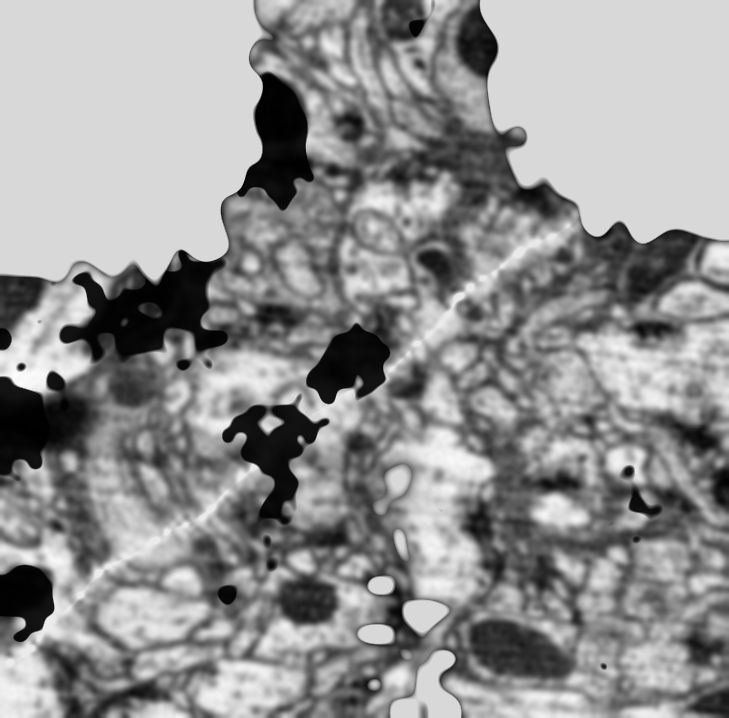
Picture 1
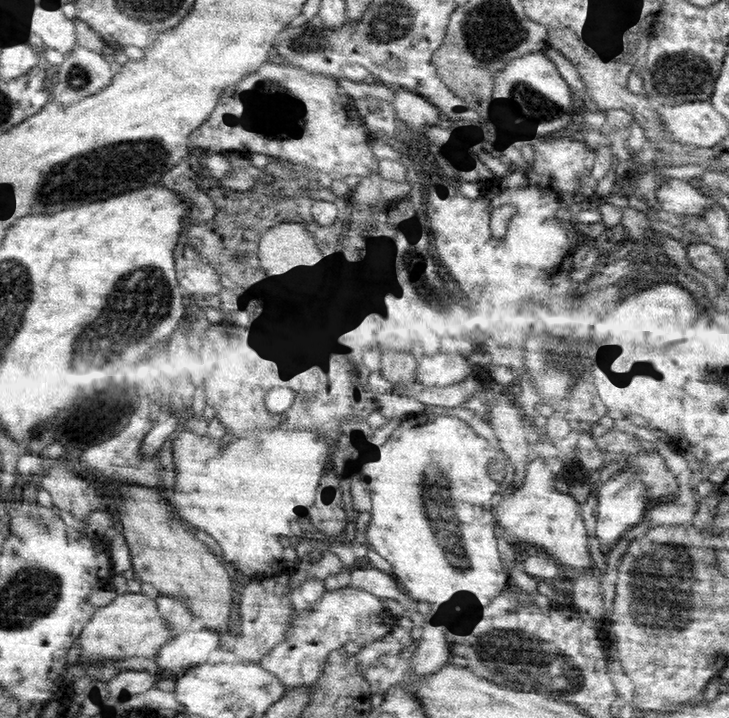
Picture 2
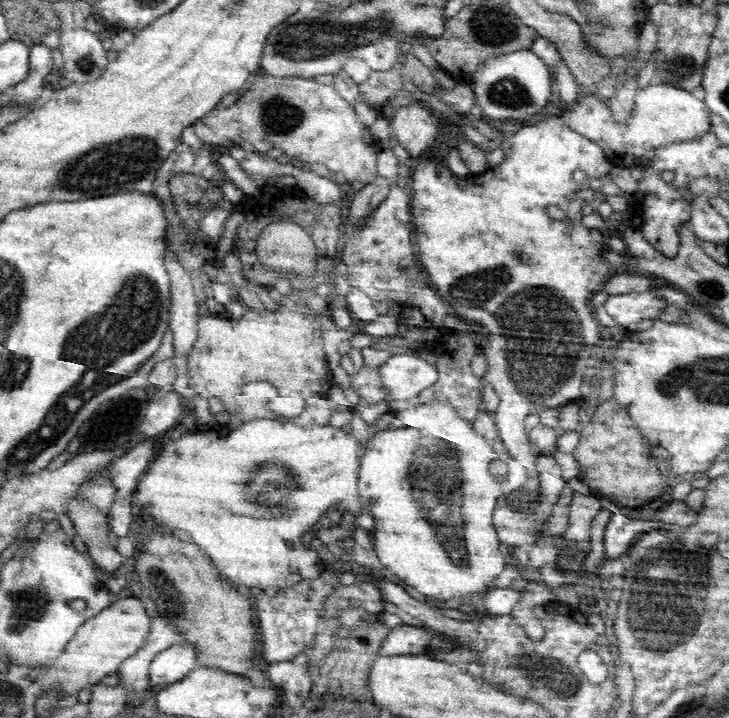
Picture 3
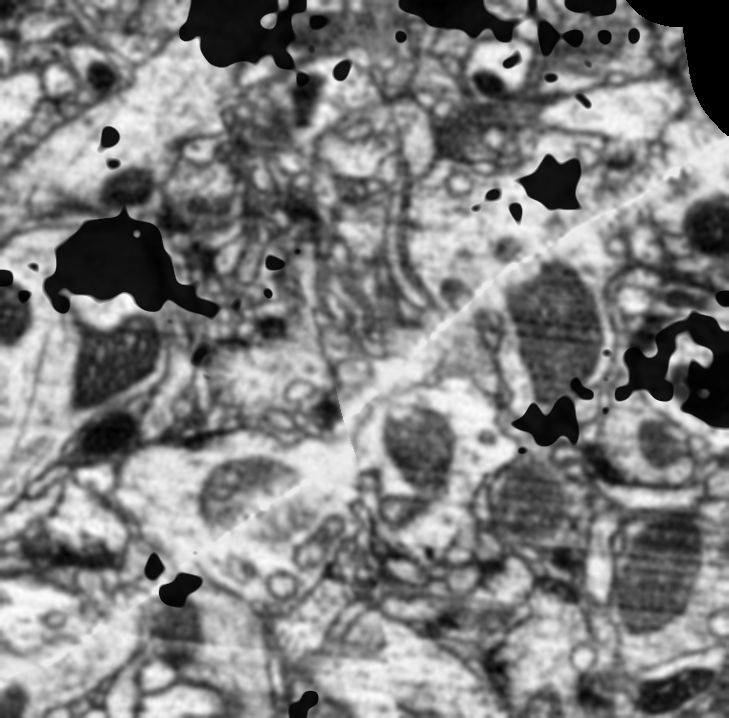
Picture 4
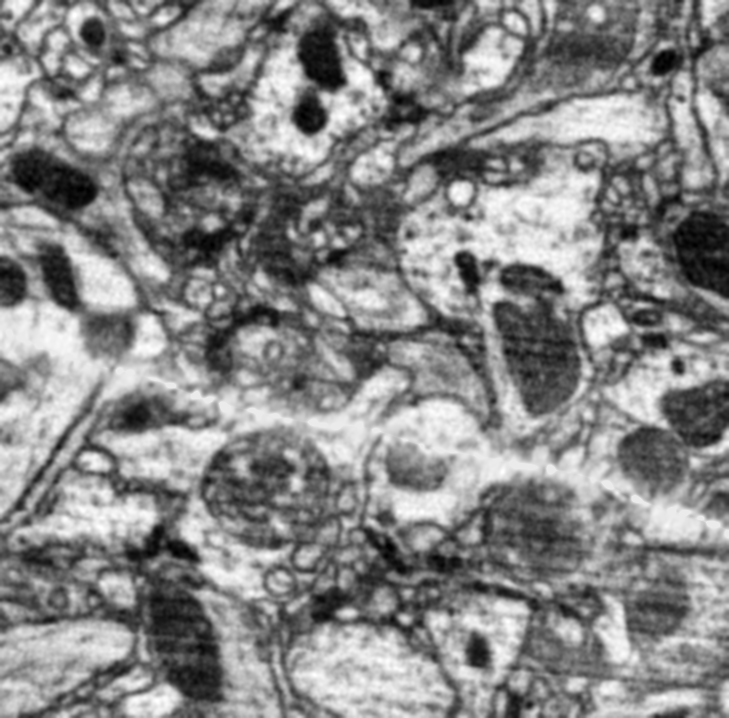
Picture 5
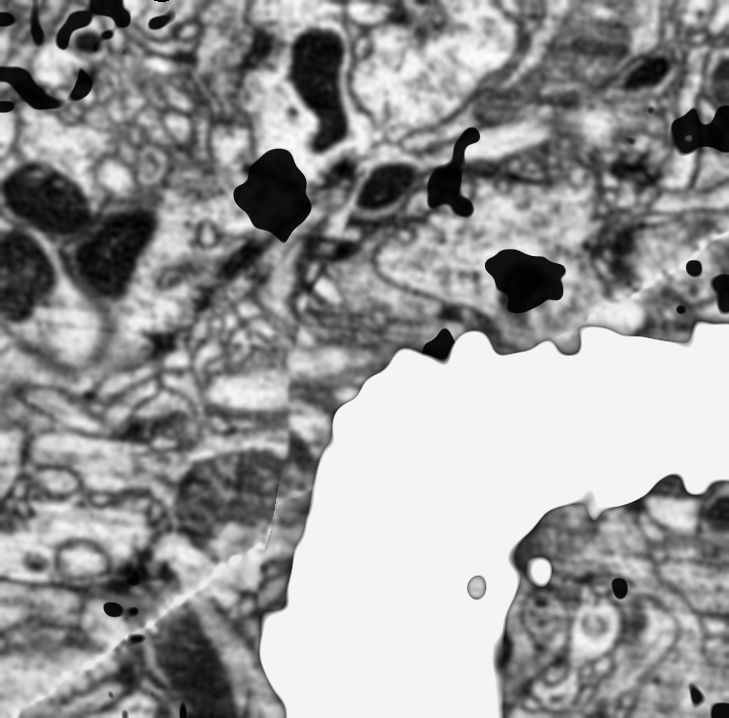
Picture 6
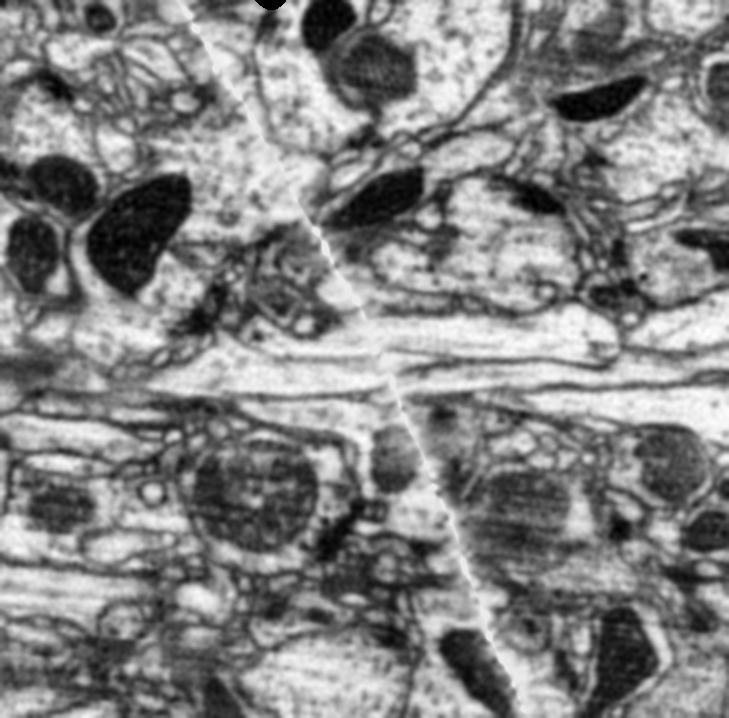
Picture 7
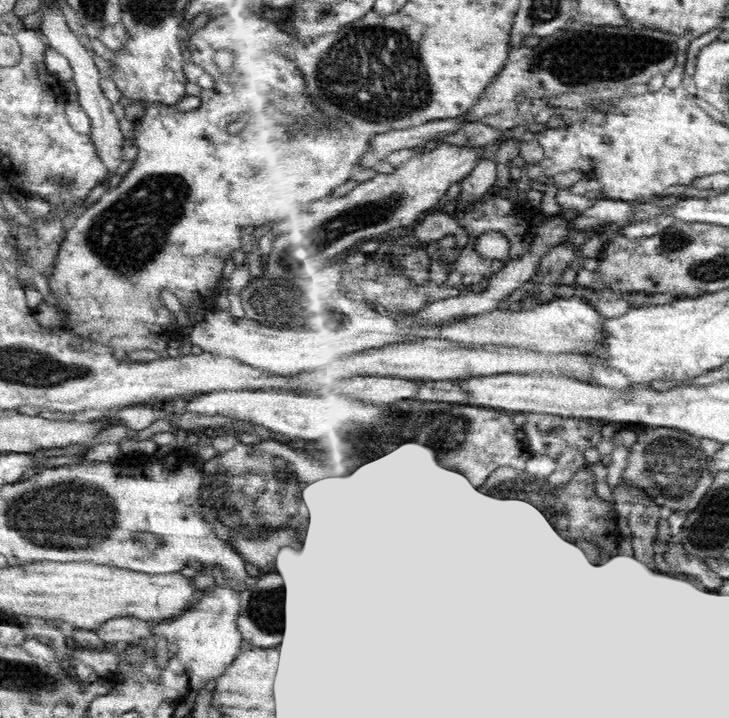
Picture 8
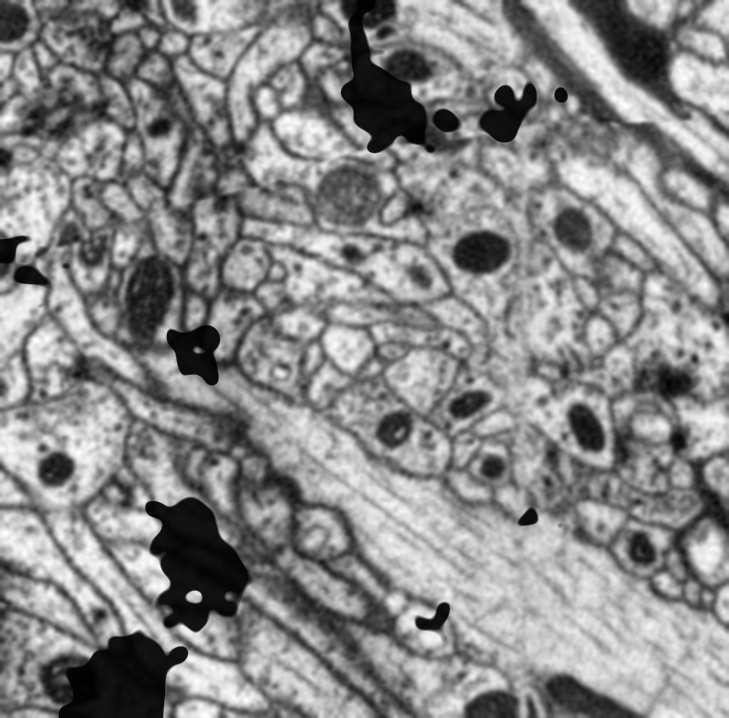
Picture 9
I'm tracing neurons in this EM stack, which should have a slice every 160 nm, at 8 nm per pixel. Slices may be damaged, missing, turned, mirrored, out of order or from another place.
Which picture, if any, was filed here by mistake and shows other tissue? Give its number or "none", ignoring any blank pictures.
9

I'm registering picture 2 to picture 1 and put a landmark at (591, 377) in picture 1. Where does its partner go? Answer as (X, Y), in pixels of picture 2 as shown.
(595, 382)

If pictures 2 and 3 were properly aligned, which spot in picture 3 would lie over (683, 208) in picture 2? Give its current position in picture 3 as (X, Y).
(681, 203)

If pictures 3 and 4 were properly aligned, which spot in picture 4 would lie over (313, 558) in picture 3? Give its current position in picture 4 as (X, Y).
(312, 562)

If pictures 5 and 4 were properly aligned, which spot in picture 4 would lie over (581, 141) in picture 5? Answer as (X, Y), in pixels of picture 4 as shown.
(579, 136)

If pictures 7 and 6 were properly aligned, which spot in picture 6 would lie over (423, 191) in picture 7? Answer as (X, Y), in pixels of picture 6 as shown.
(421, 190)

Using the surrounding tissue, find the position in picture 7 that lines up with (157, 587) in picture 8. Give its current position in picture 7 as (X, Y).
(157, 586)

